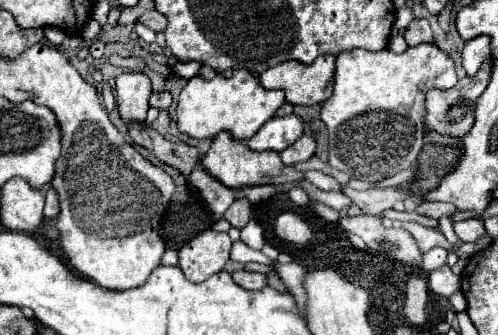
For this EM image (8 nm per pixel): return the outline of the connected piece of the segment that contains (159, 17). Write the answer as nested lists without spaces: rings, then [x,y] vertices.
[[[148,11],[148,13],[144,13],[142,17],[140,17],[140,21],[144,23],[144,25],[148,25],[150,29],[154,29],[156,33],[158,31],[166,31],[166,25],[168,25],[168,19],[162,15],[162,13],[158,13],[158,11]]]

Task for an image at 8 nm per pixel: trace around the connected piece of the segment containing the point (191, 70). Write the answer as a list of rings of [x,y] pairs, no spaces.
[[[198,61],[176,63],[176,65],[172,67],[172,73],[174,73],[176,77],[184,77],[184,79],[190,79],[192,75],[196,75],[196,73],[200,71],[200,67],[202,67],[202,63],[198,63]]]

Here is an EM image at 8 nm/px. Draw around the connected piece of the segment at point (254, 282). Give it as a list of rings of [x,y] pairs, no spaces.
[[[236,271],[236,273],[232,273],[232,279],[234,279],[240,287],[244,287],[244,289],[248,289],[248,291],[260,291],[260,289],[268,287],[268,277],[266,277],[264,273]]]

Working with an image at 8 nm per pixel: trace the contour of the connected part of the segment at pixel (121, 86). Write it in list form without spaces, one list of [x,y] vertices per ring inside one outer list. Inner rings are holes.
[[[122,73],[116,77],[116,103],[120,99],[120,117],[124,123],[144,121],[148,111],[148,97],[152,93],[152,83],[144,73]]]

